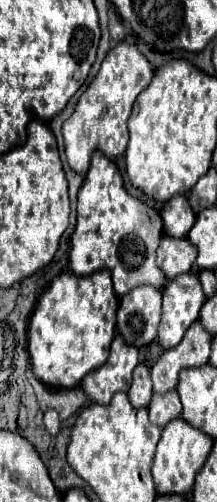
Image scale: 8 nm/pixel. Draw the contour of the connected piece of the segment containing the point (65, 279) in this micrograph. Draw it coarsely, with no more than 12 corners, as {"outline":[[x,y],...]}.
{"outline":[[106,269],[58,275],[28,327],[36,379],[102,367],[118,297]]}

